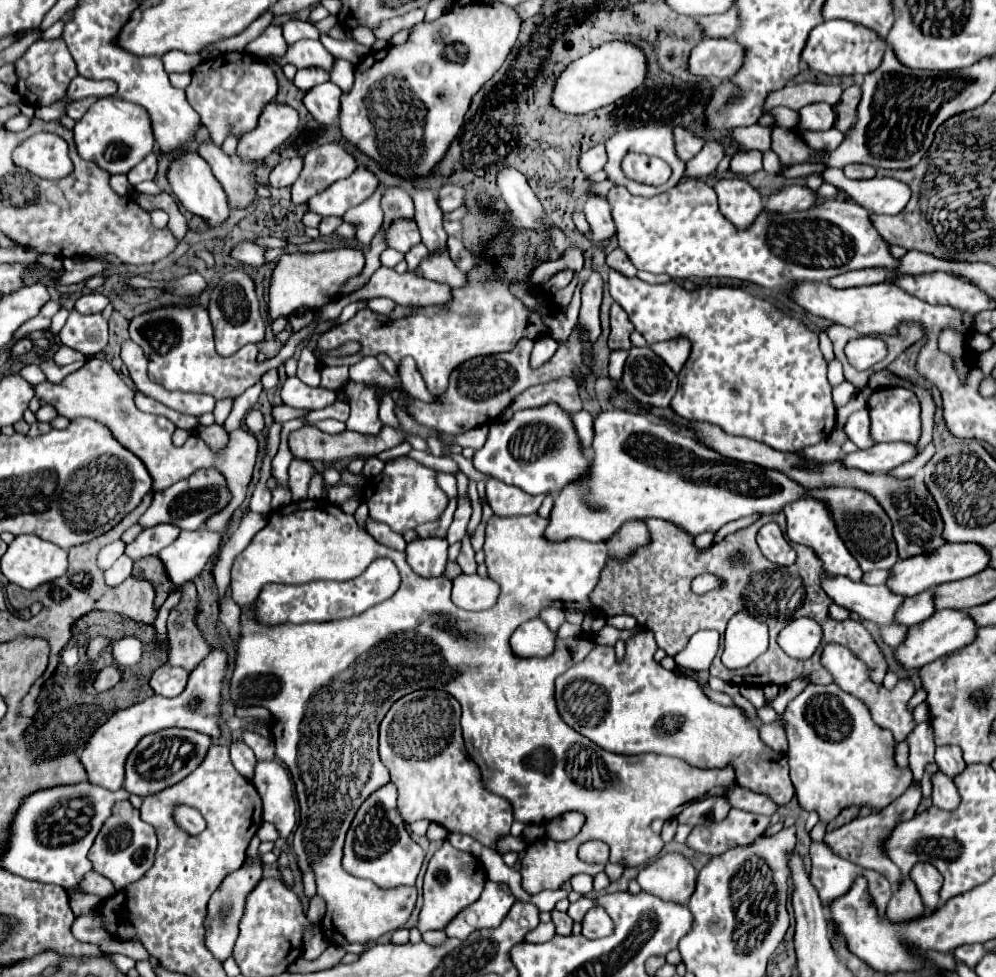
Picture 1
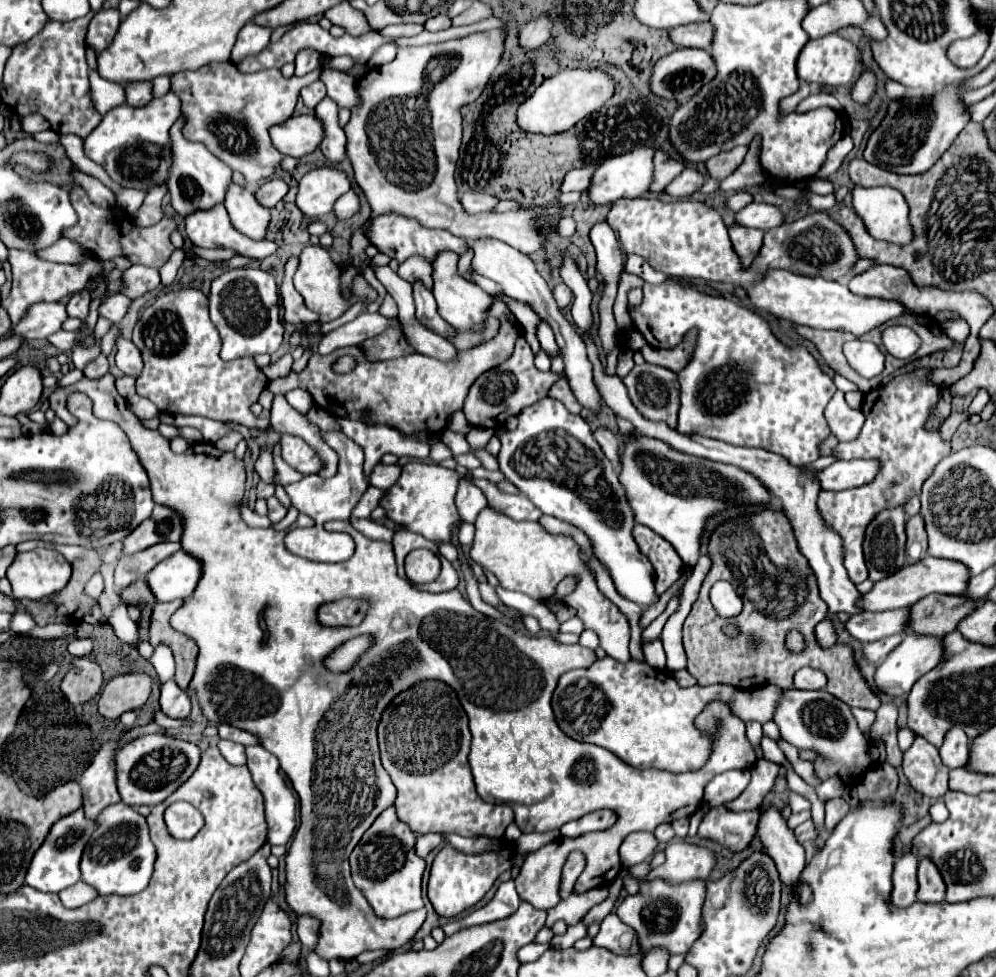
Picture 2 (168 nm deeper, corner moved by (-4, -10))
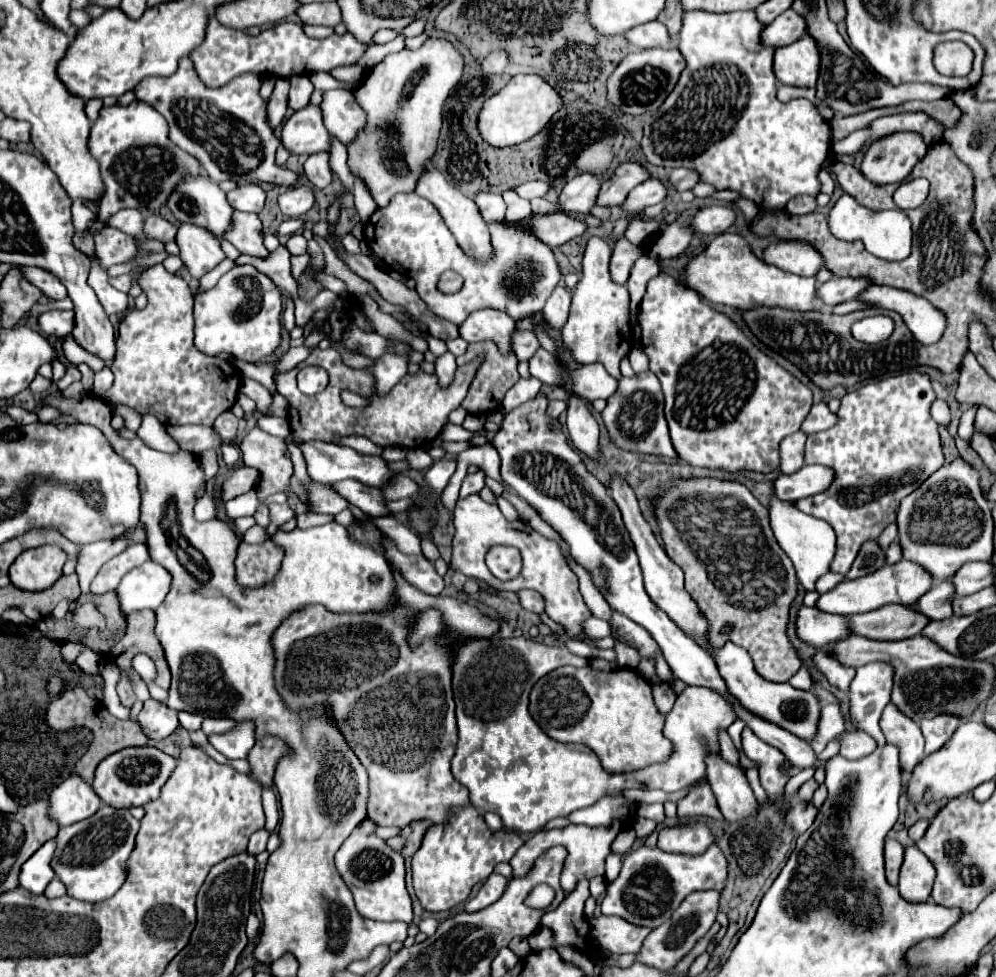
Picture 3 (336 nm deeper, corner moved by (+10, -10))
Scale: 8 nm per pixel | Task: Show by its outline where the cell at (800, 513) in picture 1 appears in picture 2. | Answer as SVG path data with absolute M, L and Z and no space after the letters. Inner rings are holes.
M927 368L899 374L885 386L865 394L861 406L865 424L859 436L851 442L839 442L833 448L833 456L837 460L875 458L881 464L879 474L873 482L839 492L821 490L817 500L818 510L823 512L823 518L843 536L843 542L847 544L847 558L843 560L843 564L855 584L867 578L867 566L863 558L863 540L867 526L881 510L905 506L913 496L919 496L923 482L951 452L951 442L943 440L941 434L933 434L925 428L933 408L939 402L939 396L941 390L927 378Z

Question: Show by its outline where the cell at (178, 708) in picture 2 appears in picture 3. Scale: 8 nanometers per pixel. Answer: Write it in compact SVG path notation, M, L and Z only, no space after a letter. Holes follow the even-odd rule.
M149 698L143 704L143 710L139 712L139 726L143 728L143 732L149 738L163 740L163 738L167 738L179 726L177 712L169 710L167 704Z

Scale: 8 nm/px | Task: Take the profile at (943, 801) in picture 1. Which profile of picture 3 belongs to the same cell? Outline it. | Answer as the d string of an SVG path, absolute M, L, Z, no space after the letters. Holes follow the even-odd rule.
M889 704L881 716L881 730L889 744L897 744L903 774L911 774L913 768L925 758L919 726L911 718L903 716L893 704Z

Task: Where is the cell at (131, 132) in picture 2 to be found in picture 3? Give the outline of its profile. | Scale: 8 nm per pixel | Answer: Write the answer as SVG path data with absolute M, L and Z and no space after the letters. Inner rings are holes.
M131 102L129 106L103 106L99 118L91 126L89 154L99 160L101 180L105 184L103 200L99 204L97 220L107 226L107 218L117 214L121 208L139 208L153 212L165 206L169 194L177 182L187 174L201 174L201 164L177 148L167 138L167 124L157 110L145 102Z

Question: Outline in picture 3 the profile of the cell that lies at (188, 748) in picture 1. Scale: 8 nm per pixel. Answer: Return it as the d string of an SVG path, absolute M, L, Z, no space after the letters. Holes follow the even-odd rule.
M129 746L123 748L105 760L95 770L95 780L93 780L93 790L97 796L115 808L133 808L133 806L143 806L155 798L159 798L161 786L169 780L171 772L175 770L177 758L165 754L163 750L155 746Z

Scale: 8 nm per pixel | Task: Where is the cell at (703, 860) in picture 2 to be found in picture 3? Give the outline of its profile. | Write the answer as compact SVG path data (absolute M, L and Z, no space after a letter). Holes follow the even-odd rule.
M689 824L689 826L675 826L663 828L659 832L657 846L665 852L677 852L683 856L701 856L705 848L713 844L713 836L705 824Z

